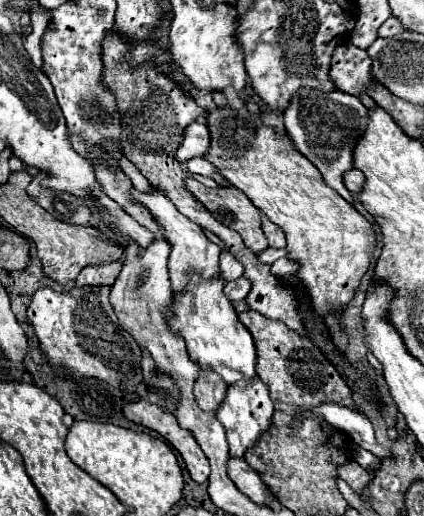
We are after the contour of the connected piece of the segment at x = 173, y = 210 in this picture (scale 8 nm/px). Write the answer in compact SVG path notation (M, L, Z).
M150 186L150 192L140 192L136 188L130 188L130 198L138 204L142 204L150 216L158 222L158 226L164 230L166 242L170 244L170 258L168 258L168 270L170 270L170 280L172 280L172 288L176 292L180 292L186 286L186 280L190 274L198 272L202 274L202 278L212 278L212 276L220 276L220 266L218 266L218 256L220 256L220 248L210 242L204 234L202 228L198 228L194 222L190 222L190 218L186 218L176 206L174 202L164 194L164 190Z

